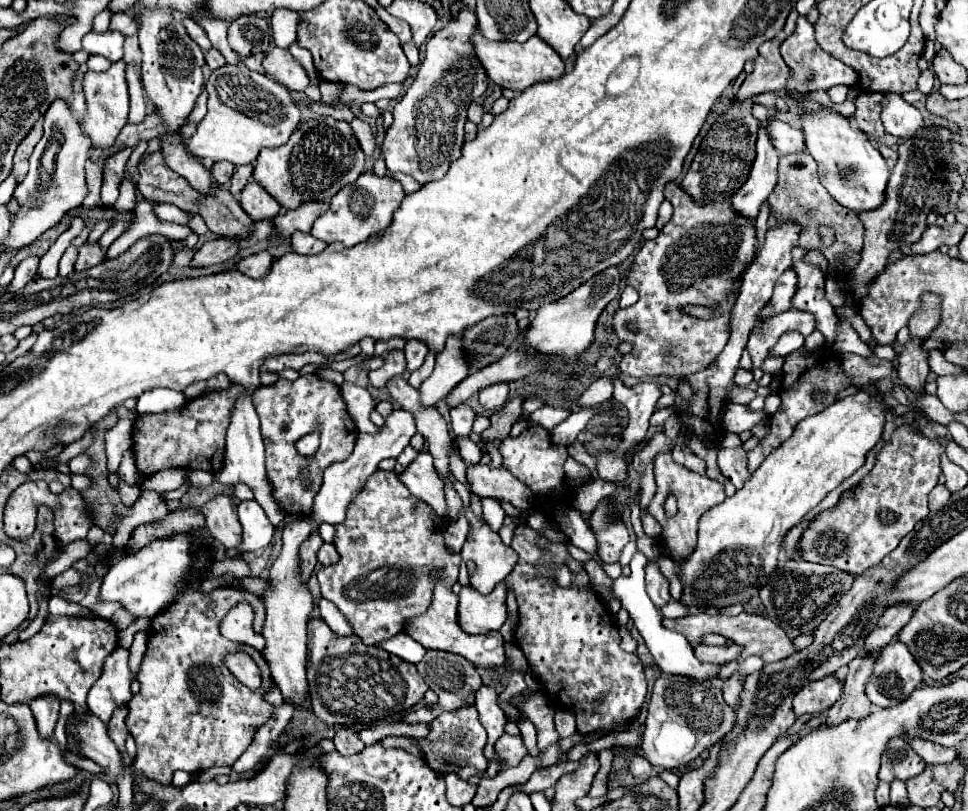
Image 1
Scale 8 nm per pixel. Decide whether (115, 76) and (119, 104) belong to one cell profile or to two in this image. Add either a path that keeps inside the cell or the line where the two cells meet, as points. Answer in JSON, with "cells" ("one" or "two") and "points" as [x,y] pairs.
{"cells":"one","points":[[121,90]]}

